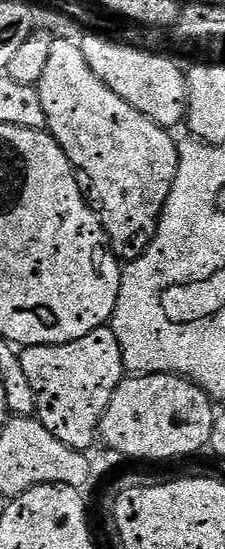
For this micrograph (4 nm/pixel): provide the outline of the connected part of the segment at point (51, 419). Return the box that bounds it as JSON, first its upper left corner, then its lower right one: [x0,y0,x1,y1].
[21,326,124,451]

